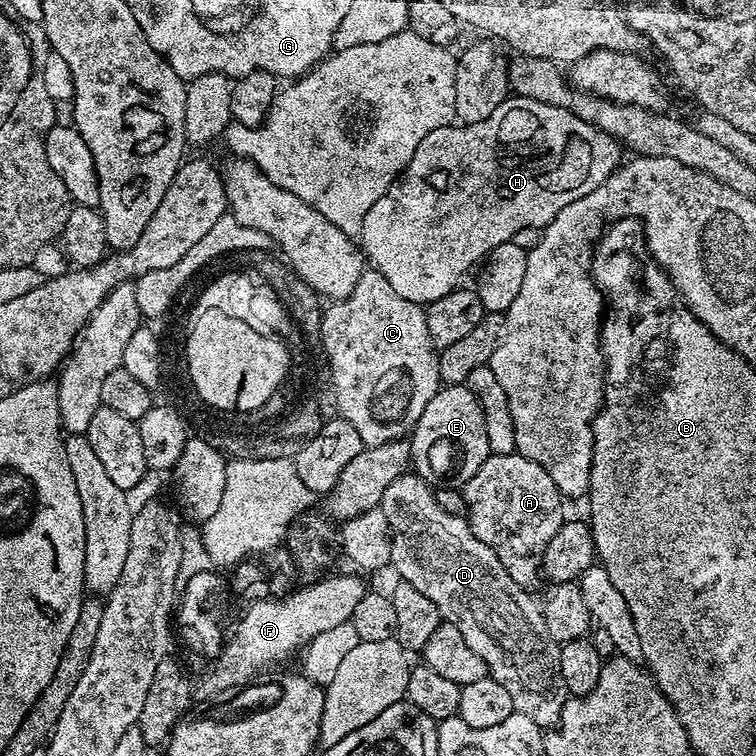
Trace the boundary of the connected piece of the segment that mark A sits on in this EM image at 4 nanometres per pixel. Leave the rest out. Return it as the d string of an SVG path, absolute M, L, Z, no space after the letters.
M517 451L497 456L489 454L482 462L482 466L478 466L474 478L470 478L462 485L462 493L466 519L468 525L472 527L472 532L482 542L486 542L486 546L490 546L494 554L498 554L502 566L510 574L517 589L524 590L536 579L541 579L540 557L544 554L545 545L562 523L562 515L560 516L562 497L558 486L554 486L554 478L546 474L541 464L521 456Z

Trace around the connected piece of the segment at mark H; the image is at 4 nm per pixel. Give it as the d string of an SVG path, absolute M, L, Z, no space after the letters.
M509 95L484 121L473 124L461 123L459 126L451 123L430 130L430 134L426 134L426 138L422 138L422 142L418 142L418 150L414 150L414 158L410 158L404 171L396 177L396 183L388 187L386 194L382 194L382 198L378 198L378 202L374 202L374 206L370 206L370 214L366 214L366 222L362 222L362 234L358 237L358 244L367 263L375 271L382 273L386 282L390 282L390 286L394 286L394 291L402 294L402 298L421 306L433 304L435 300L442 298L442 294L450 294L453 288L463 281L460 279L471 270L472 264L479 265L488 252L494 250L494 246L509 243L515 237L512 235L519 228L536 228L535 230L547 228L548 223L558 214L558 210L570 206L570 202L574 202L578 198L590 194L590 190L602 186L602 182L606 180L608 175L620 167L622 163L620 152L622 153L622 145L616 137L610 135L609 132L603 132L598 126L578 118L570 110L566 110L562 106L538 102L529 96Z

